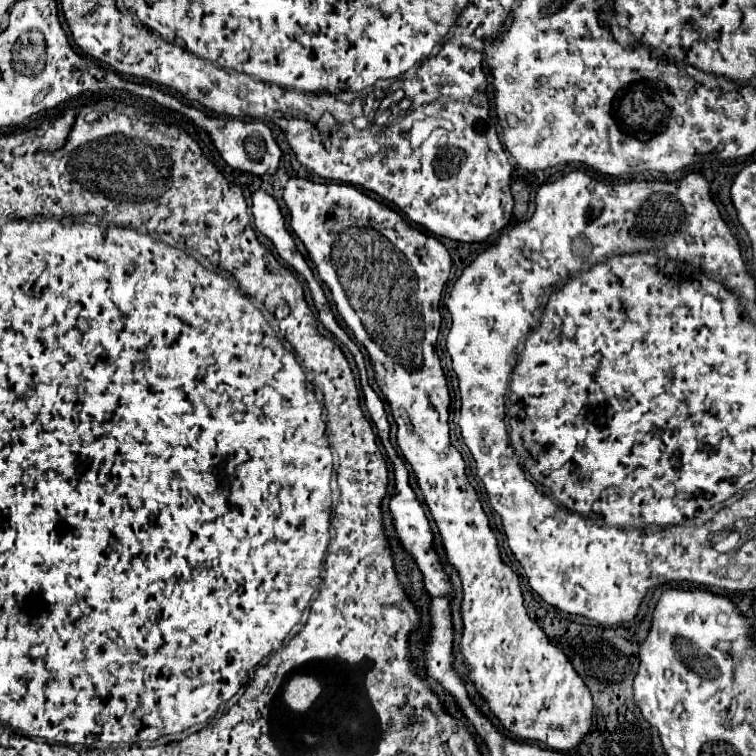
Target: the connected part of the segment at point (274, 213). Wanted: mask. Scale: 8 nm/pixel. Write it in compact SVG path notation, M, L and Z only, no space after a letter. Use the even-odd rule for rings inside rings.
M256 191L252 197L254 197L252 215L254 215L254 223L256 223L258 233L262 233L272 243L274 251L278 253L278 257L286 265L290 265L301 277L304 277L308 285L320 285L316 281L316 277L312 275L310 267L306 265L304 257L296 249L296 243L294 243L292 235L286 231L284 217L280 213L278 203L264 191Z

